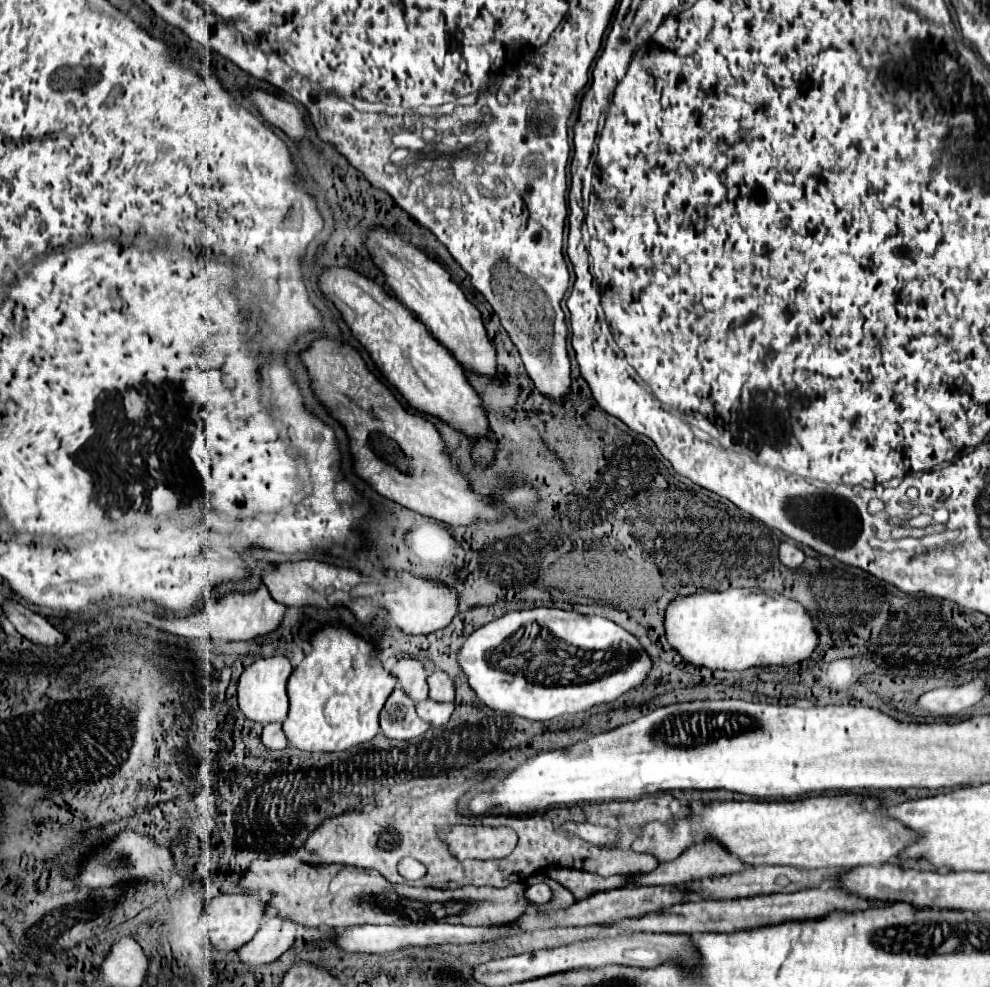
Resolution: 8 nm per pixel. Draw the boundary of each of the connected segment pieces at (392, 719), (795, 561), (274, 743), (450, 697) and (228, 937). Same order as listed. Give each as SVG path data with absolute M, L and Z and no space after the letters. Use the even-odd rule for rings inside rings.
M396 687L380 713L380 729L390 739L412 739L426 733L430 723L418 717L414 701L402 687Z
M782 543L778 557L780 557L780 563L784 567L788 567L788 569L798 569L804 563L804 559L806 559L806 555L802 553L802 549L798 549L792 543Z
M268 723L262 731L262 743L268 749L284 749L288 747L288 739L282 731L282 723Z
M434 671L428 679L430 699L436 701L454 701L454 683L444 671Z
M236 893L218 895L204 909L204 919L210 925L208 937L220 949L238 949L256 935L264 913L266 913L266 903L262 903L256 895L244 895L244 893L242 895L236 895Z

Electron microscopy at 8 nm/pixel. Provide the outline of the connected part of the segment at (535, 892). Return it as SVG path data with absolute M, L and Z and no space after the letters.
M536 883L536 885L530 885L526 889L526 897L534 903L534 905L542 905L542 903L548 903L552 899L552 891L546 883Z

